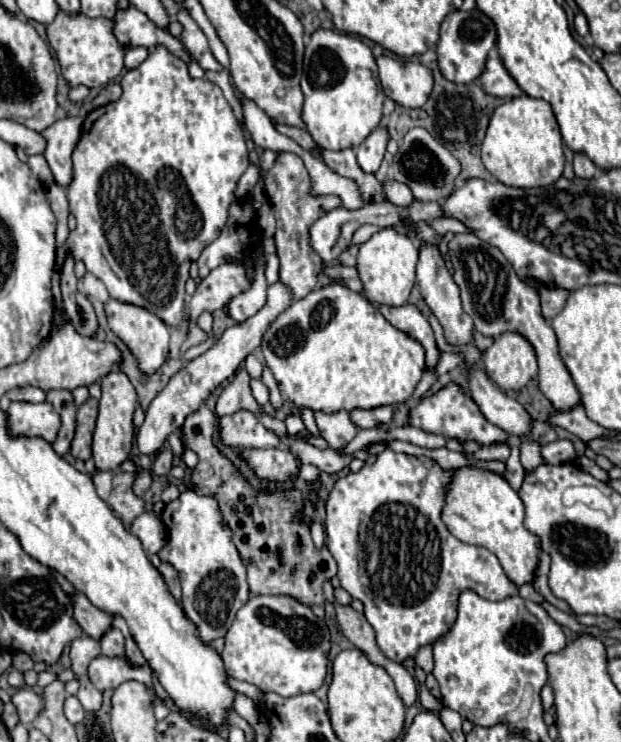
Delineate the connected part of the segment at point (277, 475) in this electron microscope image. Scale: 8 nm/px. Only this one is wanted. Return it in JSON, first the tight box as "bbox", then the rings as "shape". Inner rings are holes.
{"bbox":[243,448,299,480],"shape":[[[253,448],[243,456],[263,480],[287,480],[299,474],[299,460],[287,448]]]}

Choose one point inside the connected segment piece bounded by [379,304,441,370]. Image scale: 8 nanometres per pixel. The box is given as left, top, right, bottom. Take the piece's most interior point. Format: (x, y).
(408, 319)

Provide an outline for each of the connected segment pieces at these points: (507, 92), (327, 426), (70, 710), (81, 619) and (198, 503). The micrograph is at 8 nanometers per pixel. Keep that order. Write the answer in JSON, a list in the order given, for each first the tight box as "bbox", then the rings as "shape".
[{"bbox":[477,50,521,98],"shape":[[[495,50],[489,52],[489,58],[485,62],[485,70],[477,78],[477,82],[481,84],[485,94],[491,94],[491,96],[497,96],[497,98],[515,98],[515,96],[521,94],[519,86],[507,74],[507,70],[503,68]]]},{"bbox":[315,410,357,450],"shape":[[[345,410],[335,414],[315,412],[315,420],[321,430],[321,436],[333,450],[339,450],[357,436],[357,426],[351,422],[351,416]]]},{"bbox":[65,696,85,726],"shape":[[[69,696],[65,700],[65,716],[75,726],[81,724],[81,720],[85,720],[85,710],[81,708],[81,704],[79,704],[79,700],[75,696]]]},{"bbox":[73,594,115,640],"shape":[[[85,594],[73,596],[73,606],[75,606],[75,620],[83,628],[87,636],[93,636],[93,640],[101,640],[105,632],[113,626],[115,616],[109,616],[109,612],[101,612],[101,608],[93,606]]]},{"bbox":[159,490,249,644],"shape":[[[193,490],[181,492],[181,496],[173,502],[169,502],[161,512],[161,522],[167,528],[167,546],[161,548],[159,558],[161,562],[169,562],[181,580],[183,588],[183,600],[181,606],[185,610],[185,616],[193,620],[193,626],[197,628],[197,636],[203,644],[211,644],[217,638],[225,638],[227,630],[231,628],[235,614],[241,606],[249,600],[249,588],[247,588],[247,576],[245,576],[245,564],[241,564],[241,556],[237,552],[237,546],[233,544],[233,532],[229,532],[229,526],[221,520],[221,508],[217,500],[211,496],[201,496]]]}]

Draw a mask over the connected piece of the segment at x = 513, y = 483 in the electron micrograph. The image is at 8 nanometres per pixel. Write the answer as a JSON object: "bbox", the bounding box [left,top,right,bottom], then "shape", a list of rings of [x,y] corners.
{"bbox":[503,446,525,492],"shape":[[[517,446],[511,448],[511,456],[507,458],[507,470],[505,470],[503,478],[509,482],[509,486],[513,490],[517,490],[517,492],[521,490],[521,484],[523,484],[523,478],[525,478],[525,470],[523,470],[523,466],[519,462],[519,448]]]}

